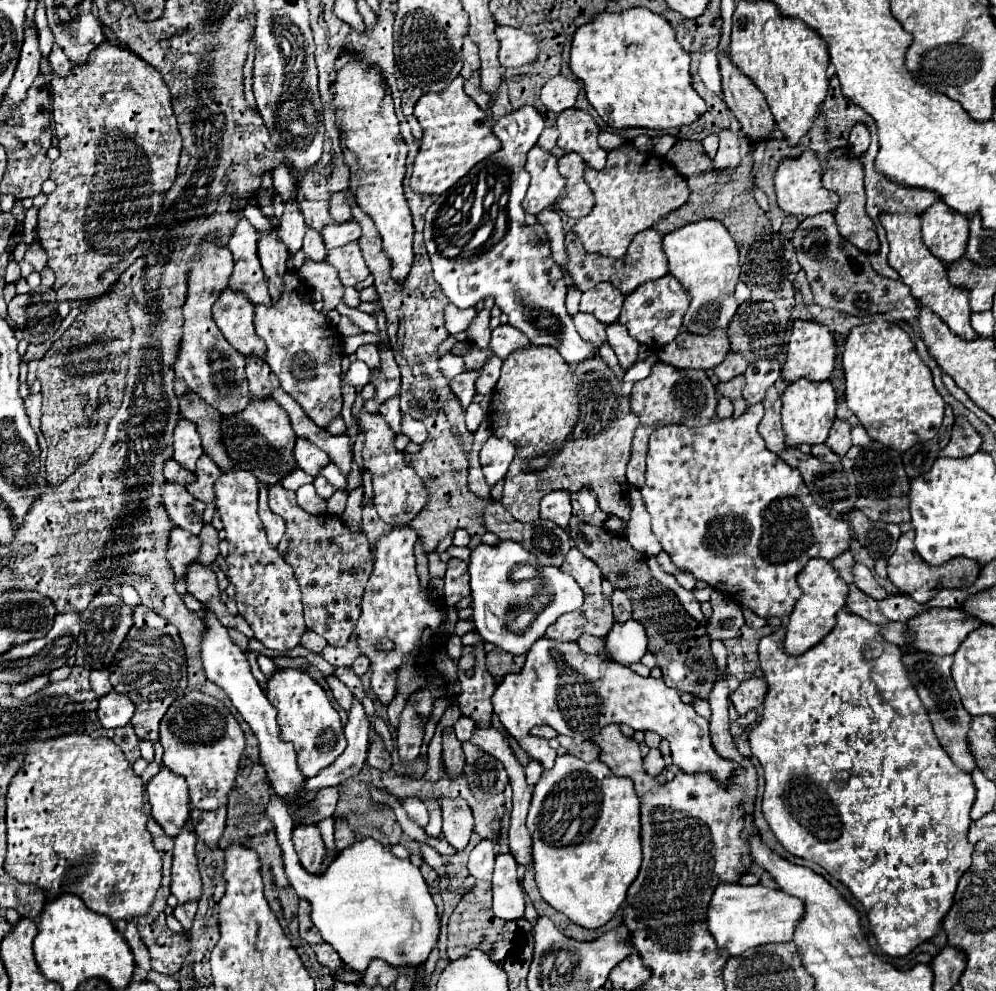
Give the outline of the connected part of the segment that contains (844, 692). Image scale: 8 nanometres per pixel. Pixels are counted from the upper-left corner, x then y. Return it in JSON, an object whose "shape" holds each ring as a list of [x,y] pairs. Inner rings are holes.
{"shape":[[[846,608],[840,610],[834,630],[820,644],[816,644],[814,648],[810,648],[800,656],[788,656],[784,652],[784,626],[780,626],[770,636],[764,636],[760,640],[758,656],[760,656],[760,668],[764,672],[764,680],[768,684],[768,694],[764,700],[762,720],[758,726],[750,730],[750,750],[764,768],[764,778],[766,778],[766,790],[762,800],[764,818],[770,824],[776,838],[780,840],[780,844],[790,854],[820,864],[824,870],[828,870],[832,878],[840,880],[850,888],[850,892],[862,902],[870,920],[870,928],[882,952],[888,956],[902,958],[910,954],[918,944],[938,934],[942,926],[942,918],[952,906],[958,880],[972,864],[974,848],[968,842],[968,828],[972,824],[970,808],[976,798],[976,788],[972,784],[972,778],[968,772],[964,772],[950,760],[950,756],[936,740],[936,734],[932,732],[932,724],[928,720],[928,712],[924,704],[920,704],[920,698],[916,696],[916,688],[912,688],[912,682],[908,680],[908,670],[904,668],[902,662],[904,656],[902,648],[886,642],[880,636],[878,628],[868,620],[848,612]]]}

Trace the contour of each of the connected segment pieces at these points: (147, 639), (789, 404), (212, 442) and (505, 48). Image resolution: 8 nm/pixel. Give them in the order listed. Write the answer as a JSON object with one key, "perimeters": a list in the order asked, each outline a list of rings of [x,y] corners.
{"perimeters":[[[[146,606],[134,608],[134,628],[128,632],[110,664],[110,682],[116,692],[128,696],[136,712],[132,716],[134,732],[140,740],[158,740],[158,724],[168,706],[186,690],[186,654],[178,630]]],[[[804,378],[788,384],[782,394],[782,428],[786,434],[786,446],[800,444],[822,444],[828,438],[832,422],[836,418],[836,394],[832,384],[826,382],[808,382]]],[[[174,380],[174,392],[180,400],[182,418],[186,418],[198,426],[204,452],[208,456],[212,456],[214,464],[218,464],[218,468],[222,472],[226,472],[228,468],[234,468],[232,460],[224,452],[224,446],[220,444],[220,420],[222,420],[220,412],[216,412],[216,408],[210,408],[200,396],[190,392],[186,388],[184,380]]],[[[498,26],[496,38],[500,42],[498,58],[504,68],[524,66],[524,64],[530,64],[538,58],[538,52],[540,52],[538,40],[520,28]]]]}

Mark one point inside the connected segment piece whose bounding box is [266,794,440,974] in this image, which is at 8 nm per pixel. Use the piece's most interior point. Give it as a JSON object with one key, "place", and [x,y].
{"place":[369,904]}

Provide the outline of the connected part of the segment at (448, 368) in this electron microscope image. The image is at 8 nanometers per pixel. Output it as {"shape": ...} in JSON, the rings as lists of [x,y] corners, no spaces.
{"shape":[[[444,354],[440,358],[440,372],[444,372],[444,376],[450,380],[454,376],[458,376],[464,370],[464,358],[456,356],[456,354]]]}

